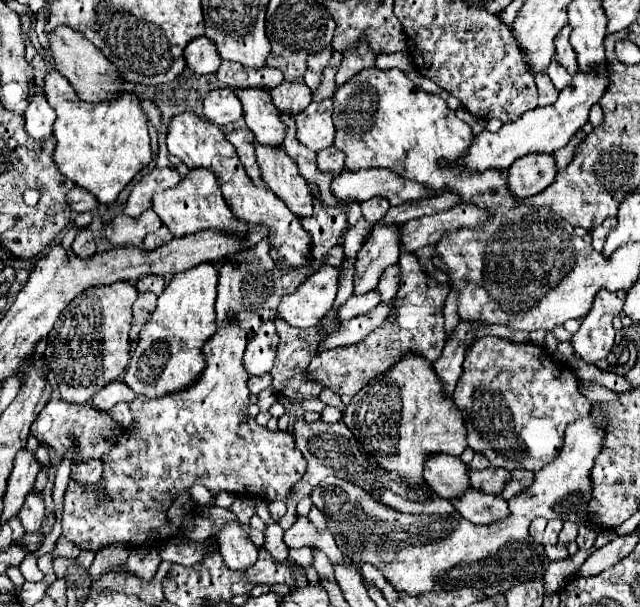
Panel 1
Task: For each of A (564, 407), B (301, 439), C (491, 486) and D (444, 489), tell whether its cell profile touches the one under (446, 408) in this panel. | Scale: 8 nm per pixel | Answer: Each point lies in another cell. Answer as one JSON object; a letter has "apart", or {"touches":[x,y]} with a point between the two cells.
{"A":{"touches":[462,420]},"B":{"touches":[375,460]},"C":"apart","D":{"touches":[425,464]}}

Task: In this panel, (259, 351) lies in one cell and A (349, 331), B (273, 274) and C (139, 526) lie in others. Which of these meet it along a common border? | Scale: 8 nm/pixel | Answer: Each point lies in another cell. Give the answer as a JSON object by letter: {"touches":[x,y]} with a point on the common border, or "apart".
{"A":"apart","B":{"touches":[261,324]},"C":{"touches":[243,356]}}

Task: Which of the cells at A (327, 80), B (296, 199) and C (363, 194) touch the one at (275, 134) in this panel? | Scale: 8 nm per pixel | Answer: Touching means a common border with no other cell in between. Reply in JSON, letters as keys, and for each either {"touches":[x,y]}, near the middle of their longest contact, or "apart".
{"A":"apart","B":{"touches":[268,145]},"C":"apart"}

